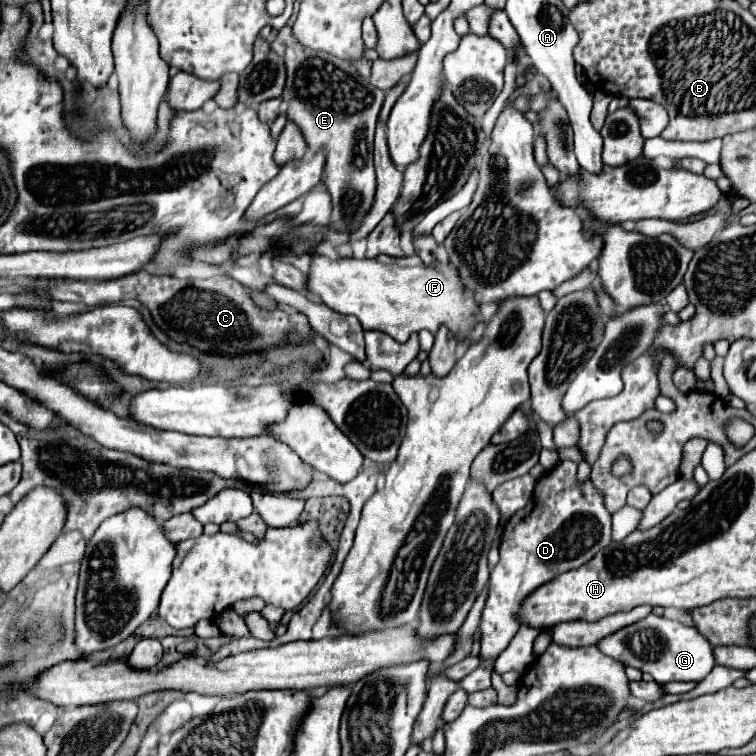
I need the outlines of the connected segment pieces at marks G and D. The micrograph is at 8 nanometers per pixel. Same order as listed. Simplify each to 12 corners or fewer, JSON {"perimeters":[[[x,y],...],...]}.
{"perimeters":[[[653,613],[605,637],[605,655],[657,683],[701,681],[713,647]],[[577,463],[537,481],[505,525],[481,615],[489,689],[523,601],[609,543],[611,513]]]}

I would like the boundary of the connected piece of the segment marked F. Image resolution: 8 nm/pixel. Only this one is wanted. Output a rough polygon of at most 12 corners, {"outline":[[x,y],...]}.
{"outline":[[313,255],[309,293],[405,343],[483,323],[451,263]]}

